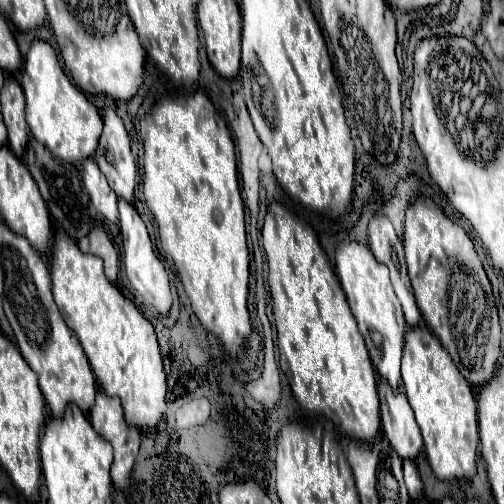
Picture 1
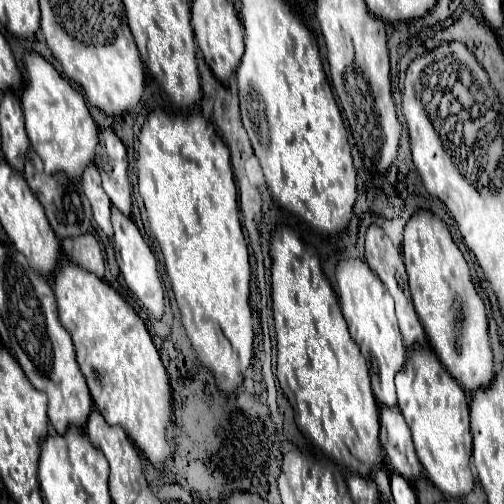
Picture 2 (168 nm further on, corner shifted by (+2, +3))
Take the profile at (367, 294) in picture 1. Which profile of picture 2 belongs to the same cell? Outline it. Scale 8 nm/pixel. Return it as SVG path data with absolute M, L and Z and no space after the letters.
M348 258L338 264L336 286L338 286L338 298L340 298L340 306L348 322L350 334L358 342L362 356L368 362L374 396L378 404L396 406L394 376L404 366L406 348L400 336L396 312L394 312L394 300L388 296L382 280L368 268L366 260L360 260L360 258L352 258L352 260Z

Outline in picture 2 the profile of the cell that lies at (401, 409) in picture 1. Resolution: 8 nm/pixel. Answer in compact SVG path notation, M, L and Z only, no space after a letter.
M380 408L380 442L386 450L388 462L394 472L402 474L410 484L420 476L422 466L416 460L416 450L412 442L412 432L400 412L400 408Z

